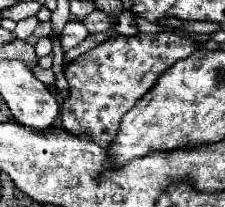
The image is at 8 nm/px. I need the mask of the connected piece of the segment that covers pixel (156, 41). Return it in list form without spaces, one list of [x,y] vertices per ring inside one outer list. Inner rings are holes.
[[[168,32],[142,34],[140,38],[120,36],[92,48],[66,70],[70,96],[62,102],[64,128],[74,136],[88,136],[106,148],[114,140],[122,116],[156,84],[156,78],[178,60],[188,58],[194,50],[198,50],[198,44],[190,38]]]

